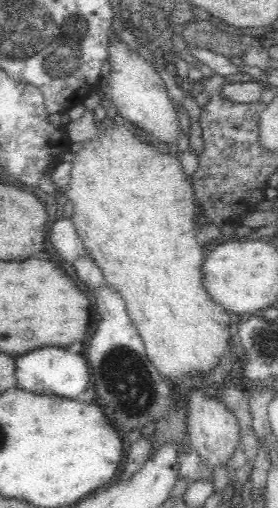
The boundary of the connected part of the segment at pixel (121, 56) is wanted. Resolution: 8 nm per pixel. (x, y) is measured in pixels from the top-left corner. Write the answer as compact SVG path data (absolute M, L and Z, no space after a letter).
M112 38L107 45L109 66L109 76L107 87L110 90L111 101L114 102L119 119L128 119L130 124L137 125L151 137L150 141L166 144L171 150L176 150L176 139L179 136L180 124L178 120L177 110L173 107L173 102L170 100L166 92L166 86L160 74L156 71L154 65L146 61L136 51L130 50L128 45L121 38Z

